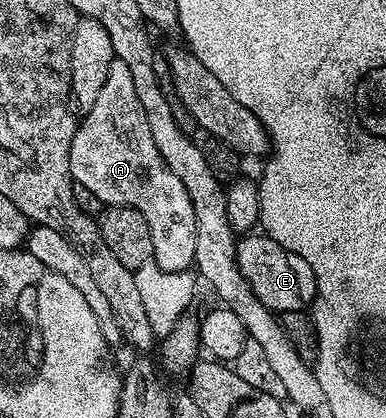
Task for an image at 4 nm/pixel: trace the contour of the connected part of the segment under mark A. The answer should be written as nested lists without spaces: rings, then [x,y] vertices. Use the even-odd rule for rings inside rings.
[[[116,58],[111,62],[101,94],[82,118],[69,153],[72,180],[86,185],[105,205],[137,209],[149,221],[157,266],[163,271],[188,270],[195,262],[197,249],[193,203],[185,193],[185,185],[177,181],[177,173],[165,165],[157,141],[153,141],[145,109],[133,86],[133,73],[129,73],[125,61]]]

